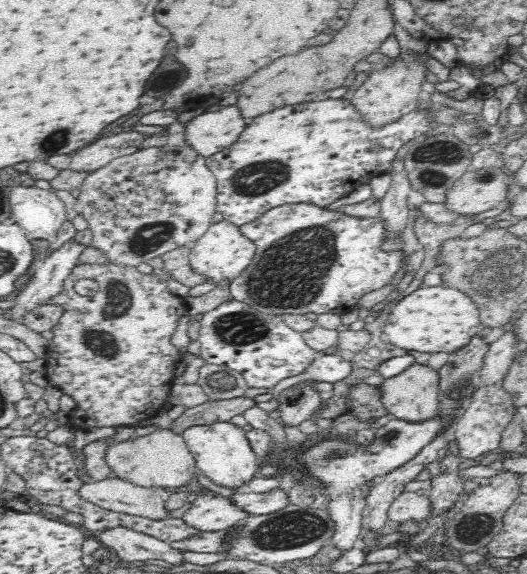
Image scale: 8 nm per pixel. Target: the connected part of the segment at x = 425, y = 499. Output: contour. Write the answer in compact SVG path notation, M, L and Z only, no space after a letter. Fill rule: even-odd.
M404 491L392 502L387 514L390 521L416 520L419 523L423 523L424 519L430 517L430 512L429 496Z

